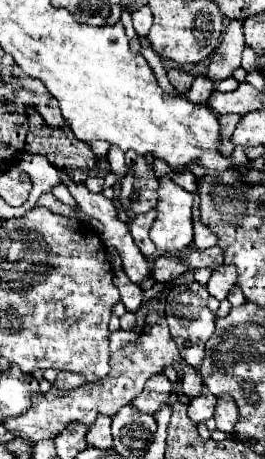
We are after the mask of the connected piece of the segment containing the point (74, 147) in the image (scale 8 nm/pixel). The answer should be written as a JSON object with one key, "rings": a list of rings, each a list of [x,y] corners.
{"rings":[[[26,107],[26,113],[28,113],[28,125],[30,125],[30,129],[28,129],[28,135],[26,135],[26,145],[24,145],[24,151],[28,151],[28,153],[40,153],[40,155],[44,155],[44,157],[48,157],[48,159],[76,159],[76,161],[60,161],[60,163],[68,163],[68,165],[60,165],[60,169],[64,167],[64,169],[82,169],[82,171],[70,171],[74,177],[78,177],[78,173],[80,173],[80,181],[84,181],[92,171],[96,171],[96,175],[100,175],[100,177],[104,177],[106,173],[108,173],[108,161],[106,161],[106,157],[96,157],[92,151],[90,151],[90,145],[88,143],[82,143],[82,141],[78,141],[78,139],[74,139],[74,133],[70,131],[70,127],[68,125],[64,125],[64,127],[50,127],[42,117],[40,117],[40,113],[32,107]]]}

